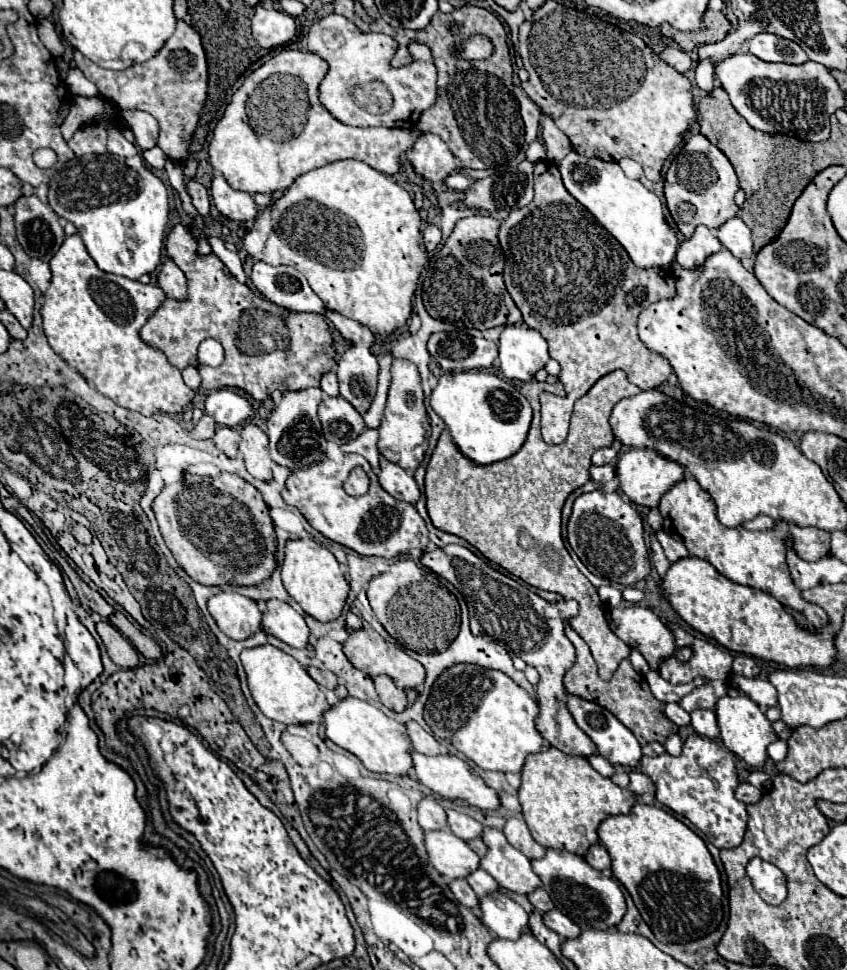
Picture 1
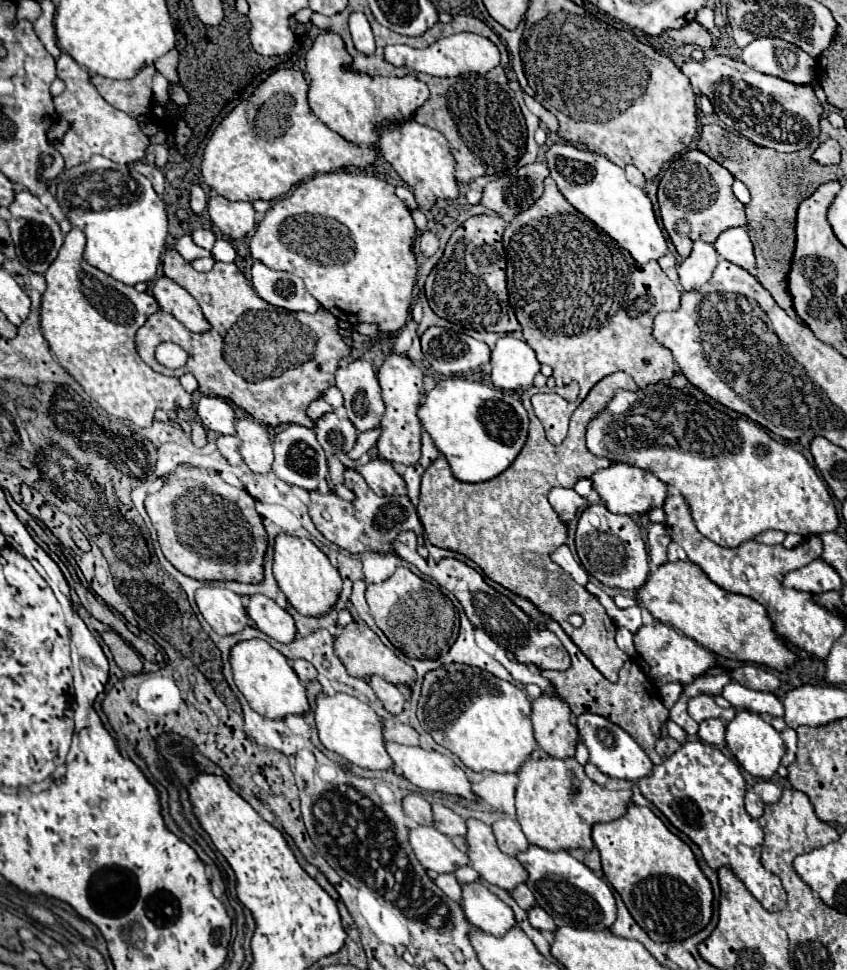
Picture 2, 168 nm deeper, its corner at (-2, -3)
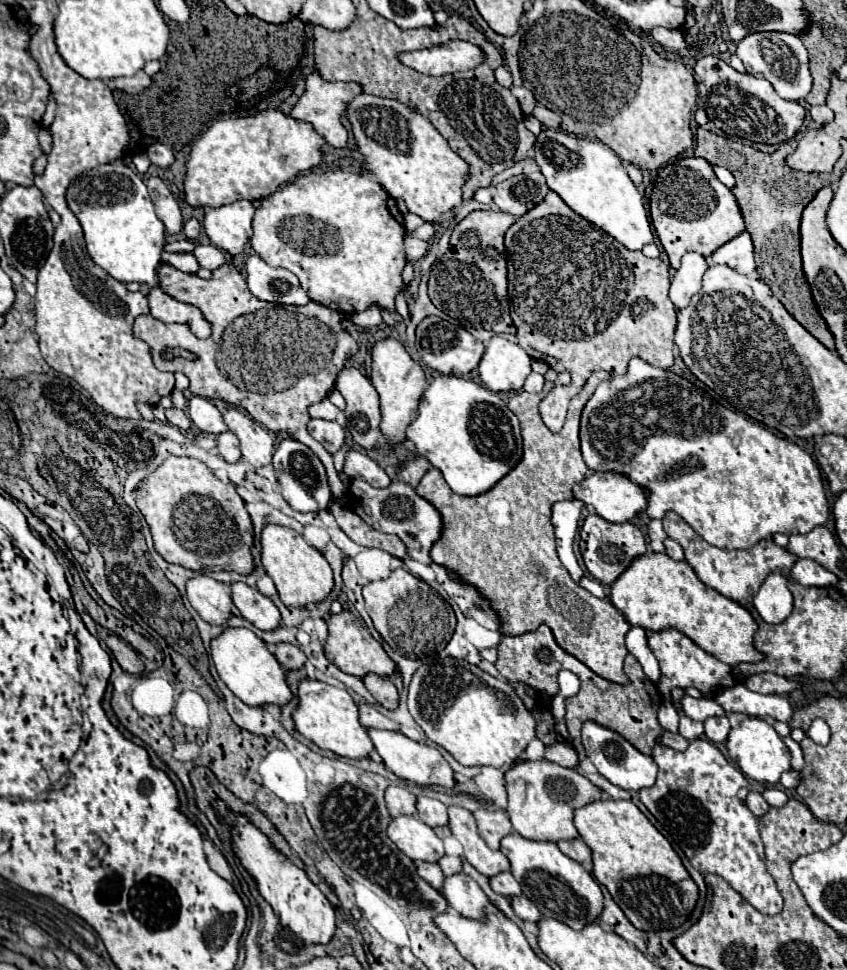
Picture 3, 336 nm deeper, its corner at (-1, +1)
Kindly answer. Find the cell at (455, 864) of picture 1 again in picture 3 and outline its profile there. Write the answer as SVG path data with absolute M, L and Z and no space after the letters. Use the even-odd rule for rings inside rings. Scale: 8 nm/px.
M395 817L387 829L389 839L413 861L437 863L443 855L443 841L417 817Z

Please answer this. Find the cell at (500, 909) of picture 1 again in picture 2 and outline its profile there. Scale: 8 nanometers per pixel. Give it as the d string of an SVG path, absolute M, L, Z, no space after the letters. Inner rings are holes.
M478 881L462 885L460 907L472 927L494 937L506 935L516 925L512 909Z

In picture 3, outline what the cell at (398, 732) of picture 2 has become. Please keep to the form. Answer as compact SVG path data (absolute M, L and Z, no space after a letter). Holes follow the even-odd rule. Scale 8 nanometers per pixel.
M361 703L359 705L359 721L367 727L367 729L387 729L387 731L399 731L399 723L395 723L393 719L381 715L377 709L373 709L371 705Z

